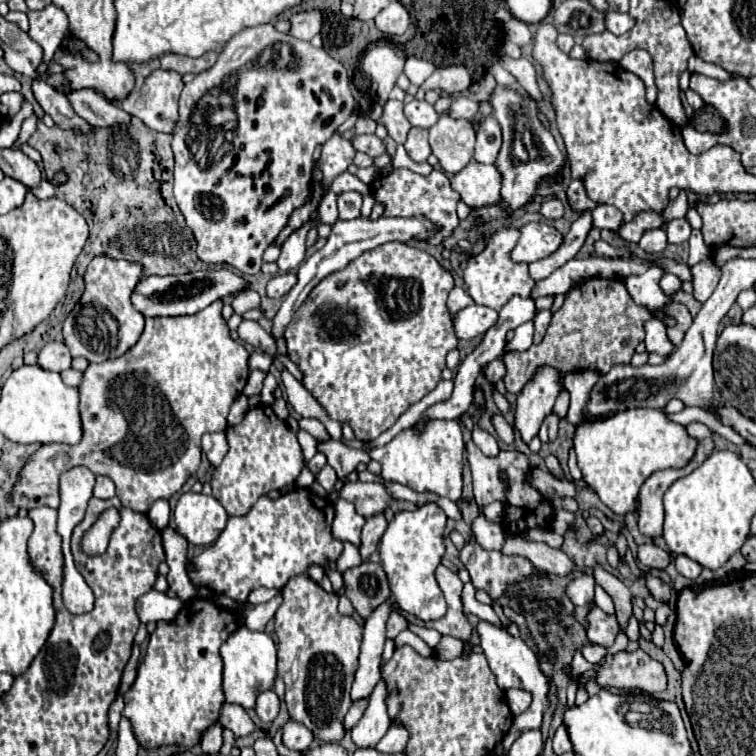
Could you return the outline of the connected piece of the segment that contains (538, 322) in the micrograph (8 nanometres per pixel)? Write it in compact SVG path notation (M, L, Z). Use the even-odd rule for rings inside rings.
M538 311L536 313L536 317L534 317L534 343L540 343L542 341L550 319L552 319L552 313L550 311Z

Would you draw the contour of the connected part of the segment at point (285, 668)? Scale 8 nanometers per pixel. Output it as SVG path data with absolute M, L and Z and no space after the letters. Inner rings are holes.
M308 573L292 577L282 589L284 603L276 611L276 637L278 637L278 675L286 683L286 707L294 721L304 723L322 741L340 741L344 737L342 719L350 709L350 685L356 673L356 657L360 649L363 625L352 617L338 613L338 595L326 593Z

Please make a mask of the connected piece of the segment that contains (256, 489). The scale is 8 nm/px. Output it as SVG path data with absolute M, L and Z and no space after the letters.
M258 405L250 409L244 421L228 429L230 451L212 475L212 495L228 511L228 515L244 515L258 497L272 489L282 489L298 477L302 469L302 451L296 435L286 421L280 421L270 405Z

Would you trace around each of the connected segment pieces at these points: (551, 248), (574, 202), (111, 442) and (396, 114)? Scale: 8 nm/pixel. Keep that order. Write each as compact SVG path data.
M528 223L520 229L520 241L512 251L512 261L532 263L552 255L564 241L564 235L548 223Z
M572 179L570 187L568 187L568 199L570 199L570 205L572 205L576 211L594 209L594 207L598 205L596 201L592 201L592 199L586 195L584 181L582 181L582 179Z
M214 301L210 303L206 309L194 313L194 315L180 315L180 317L152 317L146 319L146 327L144 333L140 337L140 341L122 357L112 359L112 361L104 361L104 363L90 363L88 369L84 371L84 381L80 383L78 391L80 391L80 415L82 415L82 439L78 445L58 445L58 443L48 443L42 445L28 461L28 465L24 465L22 473L20 473L20 481L16 483L16 489L12 491L12 503L20 509L34 509L34 507L52 507L56 509L60 505L60 487L58 487L58 479L64 471L78 467L78 465L86 465L90 467L96 475L106 475L116 483L116 495L120 497L120 501L124 501L124 505L128 505L130 509L136 509L140 513L146 513L150 509L150 505L164 497L170 499L174 493L178 493L182 489L182 485L188 481L188 477L192 473L196 473L196 469L200 467L200 455L202 455L202 445L200 439L202 435L208 431L222 431L226 427L226 417L230 411L230 405L234 403L234 399L242 393L244 385L248 379L248 351L230 337L230 329L226 325L226 321L222 319L222 301Z
M388 99L382 105L382 117L378 119L378 123L382 123L388 129L388 135L396 141L396 143L404 143L406 135L410 131L410 123L406 119L406 115L402 113L404 103L396 101L396 99Z

